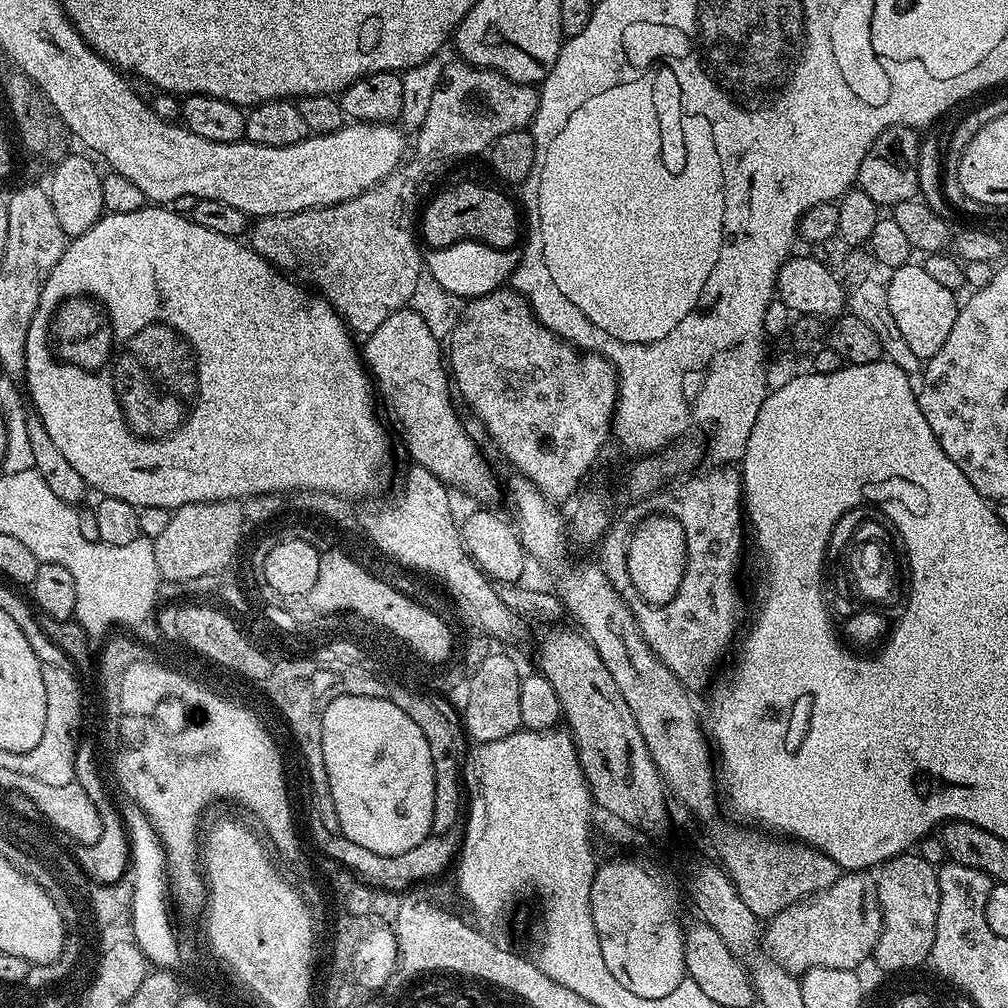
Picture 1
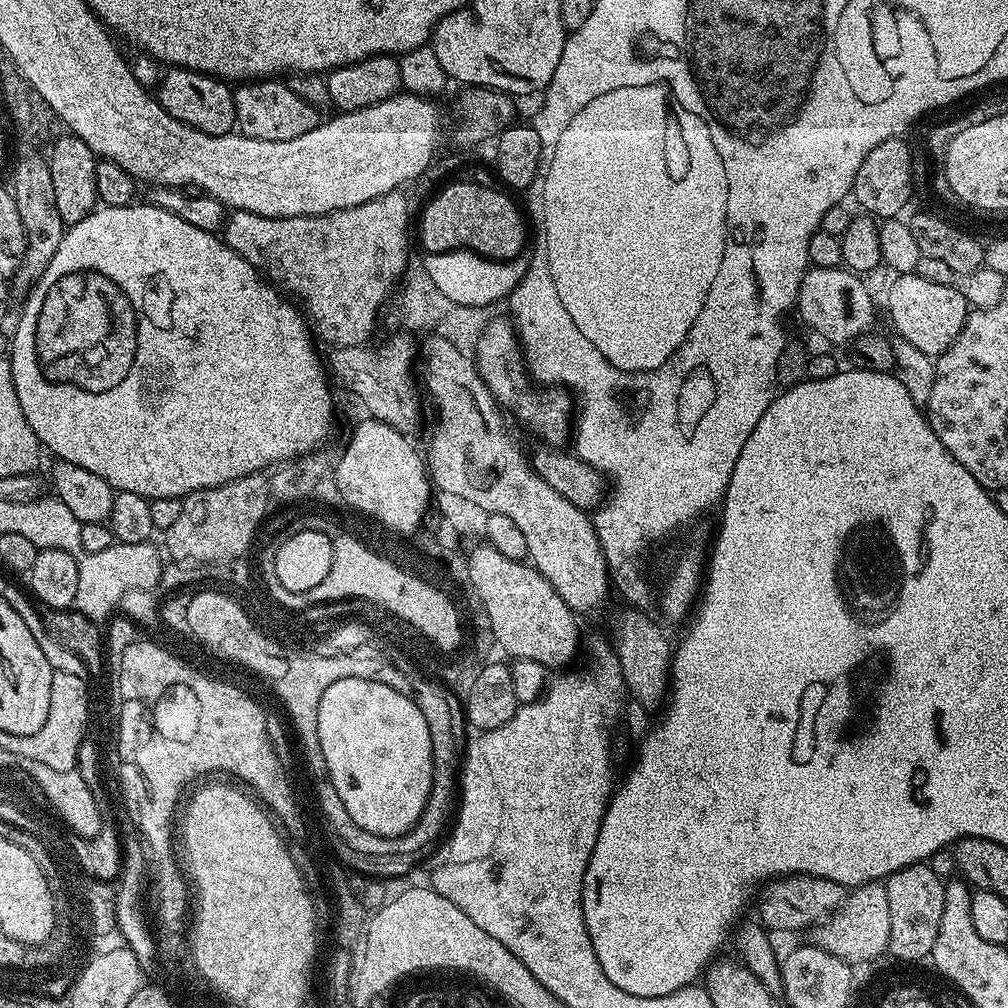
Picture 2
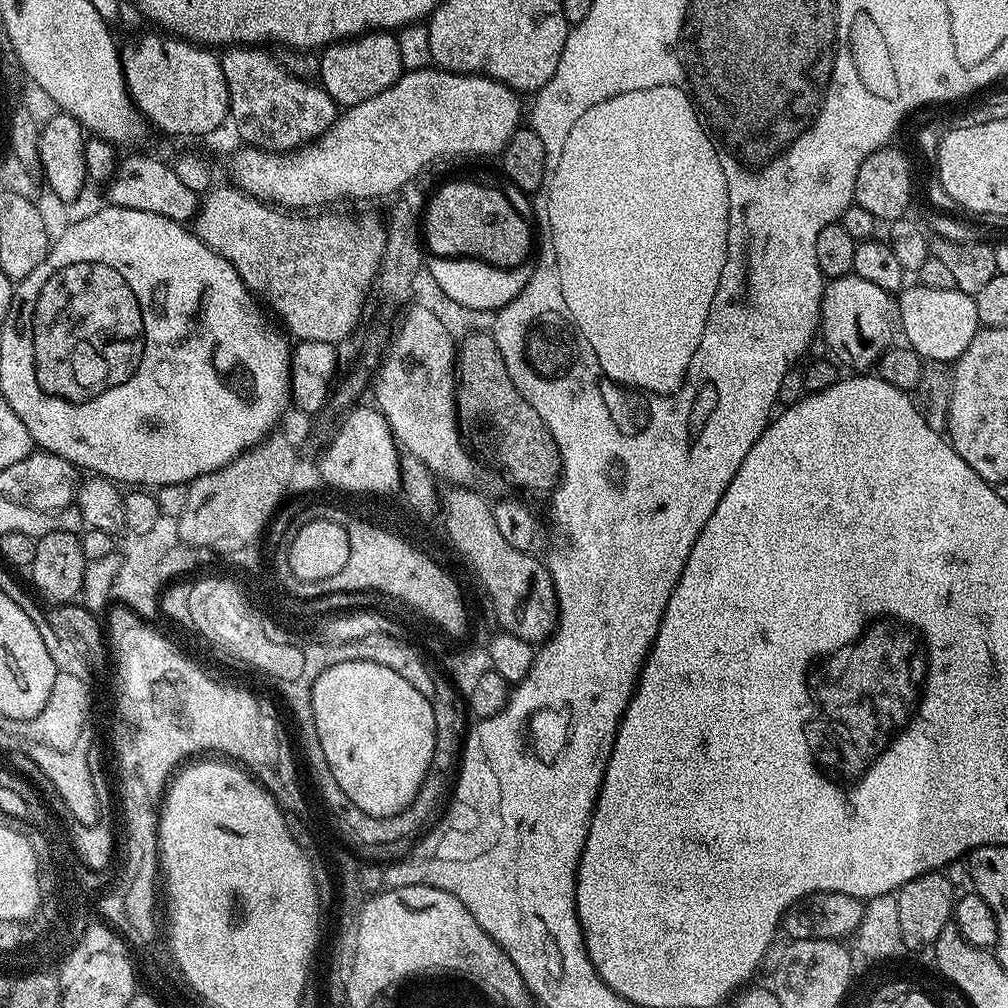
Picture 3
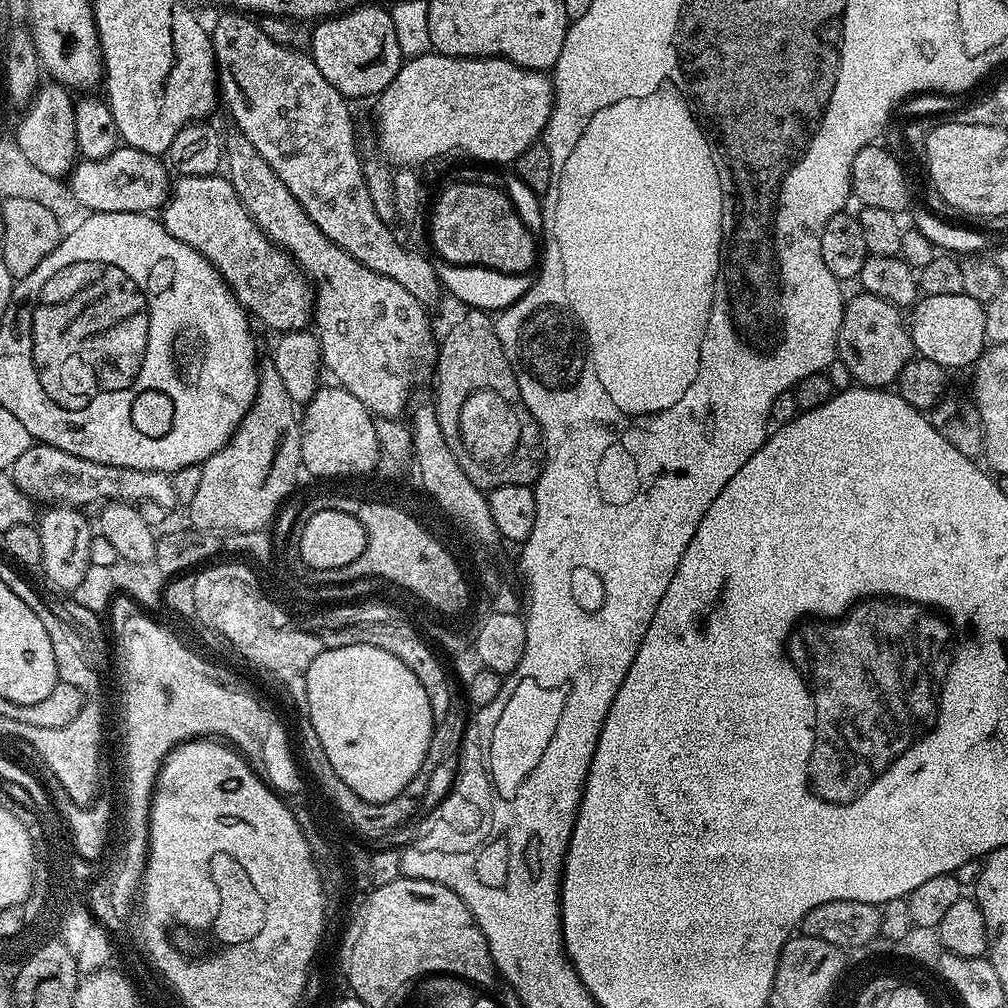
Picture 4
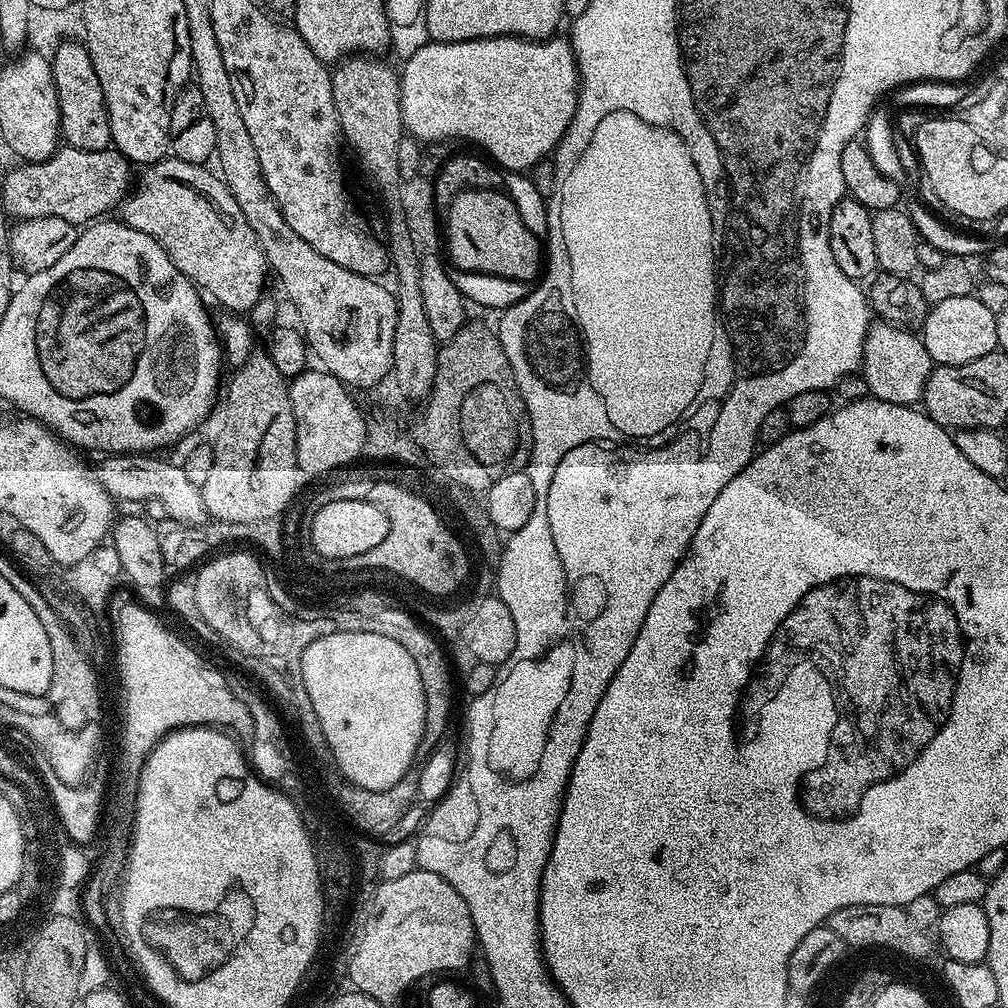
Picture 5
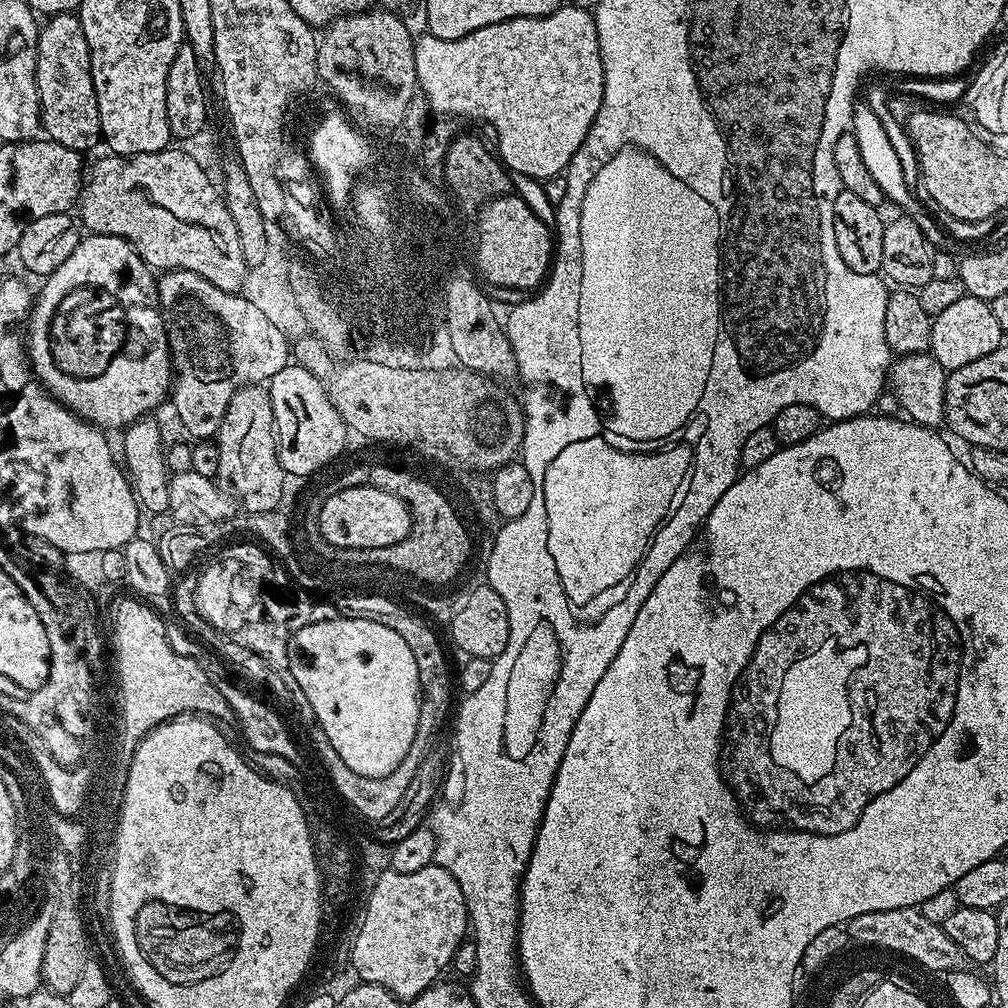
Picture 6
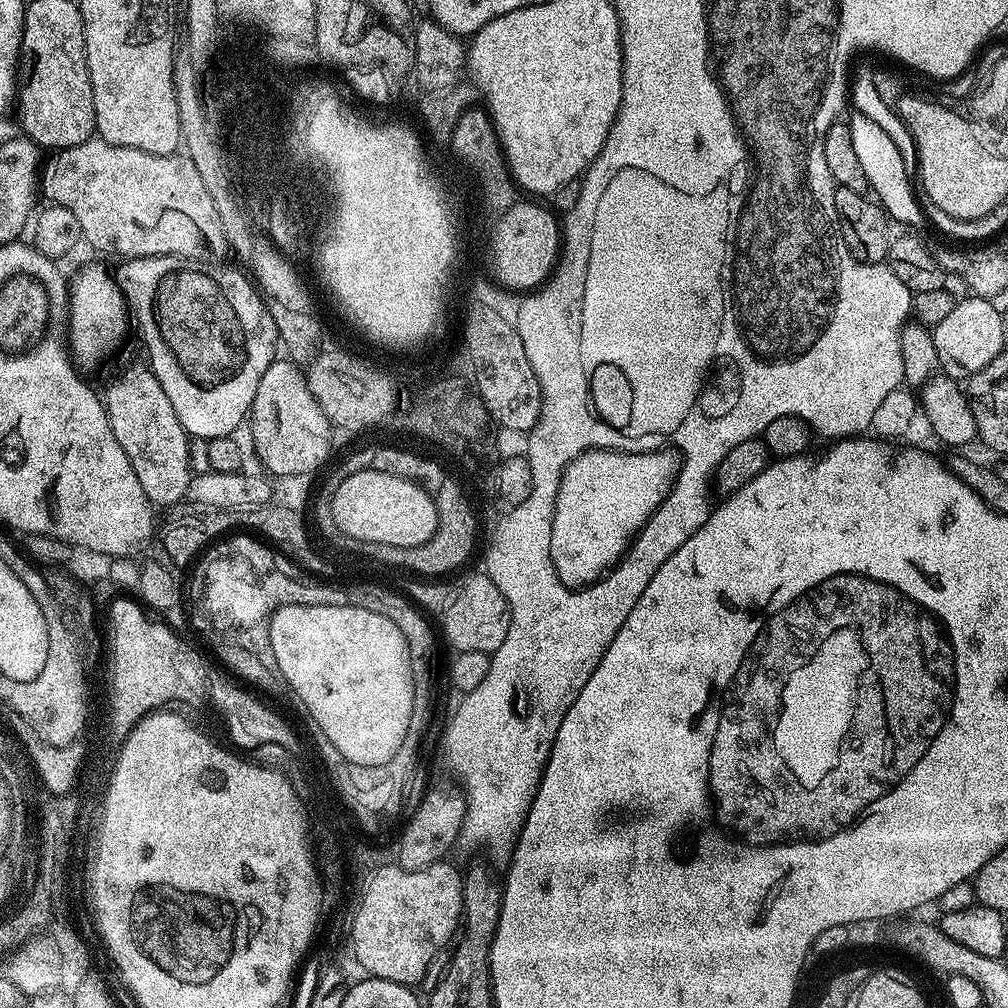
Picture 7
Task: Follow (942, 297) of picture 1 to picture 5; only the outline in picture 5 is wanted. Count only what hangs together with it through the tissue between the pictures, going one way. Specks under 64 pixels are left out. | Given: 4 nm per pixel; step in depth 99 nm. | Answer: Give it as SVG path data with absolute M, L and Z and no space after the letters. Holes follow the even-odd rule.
M976 294L931 305L922 325L922 339L933 365L962 366L966 362L974 362L974 358L982 358L997 351L996 315L982 306Z

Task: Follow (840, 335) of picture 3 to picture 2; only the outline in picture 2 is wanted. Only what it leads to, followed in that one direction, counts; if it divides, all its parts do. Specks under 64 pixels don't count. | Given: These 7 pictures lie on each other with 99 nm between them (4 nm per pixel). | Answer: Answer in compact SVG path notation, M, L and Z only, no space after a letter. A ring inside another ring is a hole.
M843 266L830 269L809 267L800 287L798 313L801 322L832 344L851 345L853 340L873 327L872 319L876 316L872 296L860 280L863 279L857 273L849 272Z

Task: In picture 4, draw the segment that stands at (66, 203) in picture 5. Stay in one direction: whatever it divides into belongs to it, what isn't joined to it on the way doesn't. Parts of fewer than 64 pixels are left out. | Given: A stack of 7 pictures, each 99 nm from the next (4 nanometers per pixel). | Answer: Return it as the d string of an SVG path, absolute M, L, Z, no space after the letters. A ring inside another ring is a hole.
M127 146L114 149L106 158L81 159L70 173L70 191L81 209L93 212L146 212L156 214L170 195L169 169L159 156Z

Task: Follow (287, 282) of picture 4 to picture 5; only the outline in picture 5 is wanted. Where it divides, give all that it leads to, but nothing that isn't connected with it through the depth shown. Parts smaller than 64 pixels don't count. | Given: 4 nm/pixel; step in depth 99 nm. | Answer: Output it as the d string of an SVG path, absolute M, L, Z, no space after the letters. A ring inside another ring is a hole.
M165 158L158 161L156 164L147 165L143 169L144 172L139 173L138 179L135 181L134 187L129 191L128 195L124 197L123 204L118 209L118 216L123 223L130 225L134 230L142 230L142 234L150 234L150 238L154 238L158 242L158 246L162 246L166 250L166 254L174 262L174 266L187 280L191 280L201 293L213 296L222 307L228 308L229 313L232 314L248 314L251 313L252 307L256 305L259 300L265 295L264 283L267 282L268 276L270 280L270 269L268 267L268 260L264 257L262 246L258 242L258 238L254 234L254 230L250 226L250 222L246 222L246 218L242 214L242 210L238 206L238 202L234 202L234 198L230 194L228 185L220 179L215 171L212 172L210 167L204 164L191 164L175 158Z

